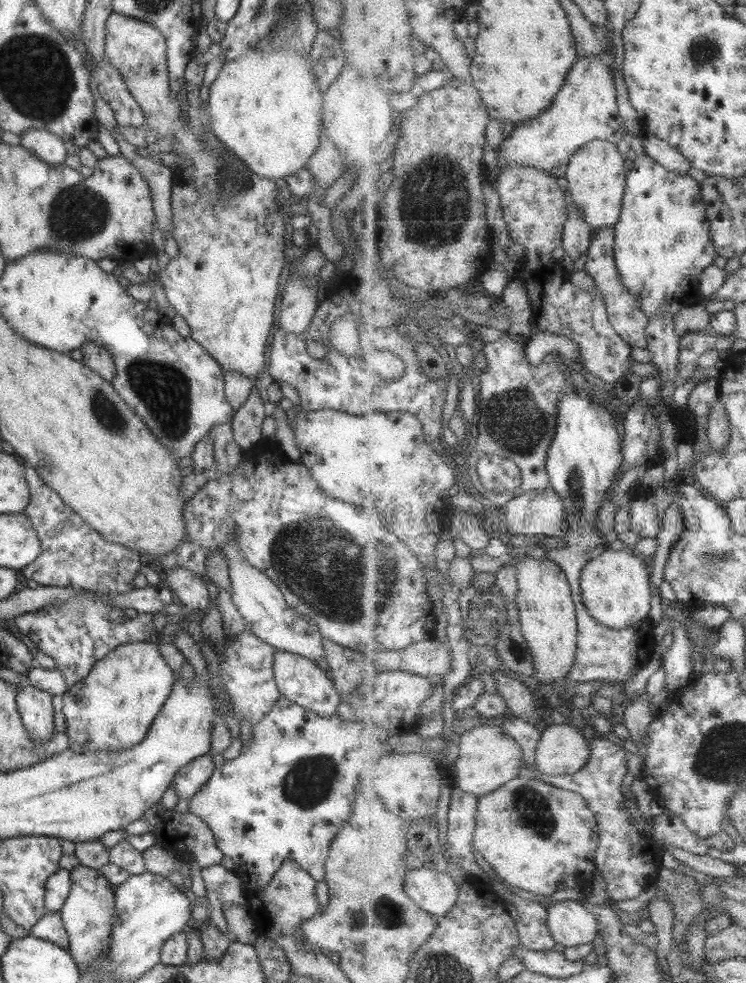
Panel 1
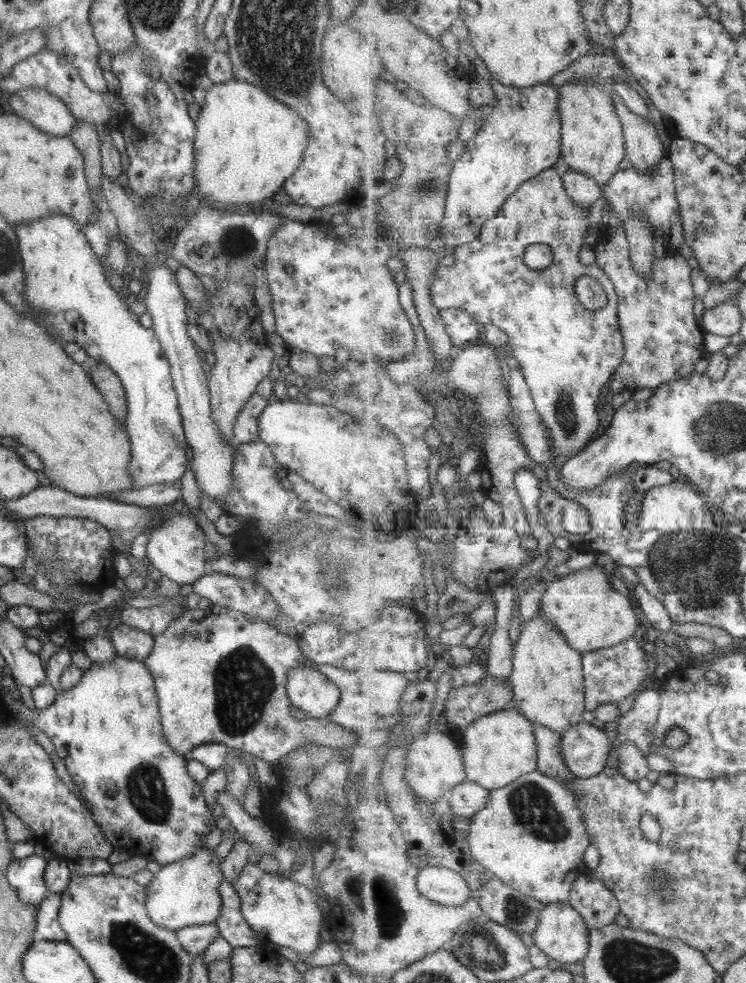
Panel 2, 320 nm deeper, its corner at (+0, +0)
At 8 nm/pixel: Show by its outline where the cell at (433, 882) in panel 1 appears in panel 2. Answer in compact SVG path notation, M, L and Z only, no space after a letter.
M445 867L420 869L417 881L419 892L442 906L461 907L472 897L473 891L466 878Z

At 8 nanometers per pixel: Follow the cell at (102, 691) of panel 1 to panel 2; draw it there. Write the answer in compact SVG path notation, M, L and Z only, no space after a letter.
M116 656L112 658L111 662L104 662L103 664L93 662L89 665L88 669L82 672L79 682L75 686L65 689L63 695L59 697L55 696L50 706L47 706L45 709L35 710L35 712L21 706L21 710L17 711L15 716L19 724L23 724L23 726L36 726L52 742L54 751L63 760L63 764L75 788L79 790L81 798L87 801L85 807L89 811L93 822L99 827L103 838L106 838L107 842L113 848L124 848L131 856L136 855L147 861L157 862L163 866L170 862L181 860L181 858L185 858L195 849L203 847L204 836L209 833L207 832L208 830L211 830L210 826L214 820L207 809L207 805L205 805L201 786L187 774L187 768L185 767L186 759L173 751L165 740L159 720L158 698L154 691L153 679L142 662L135 661L134 659L121 658L120 656Z

